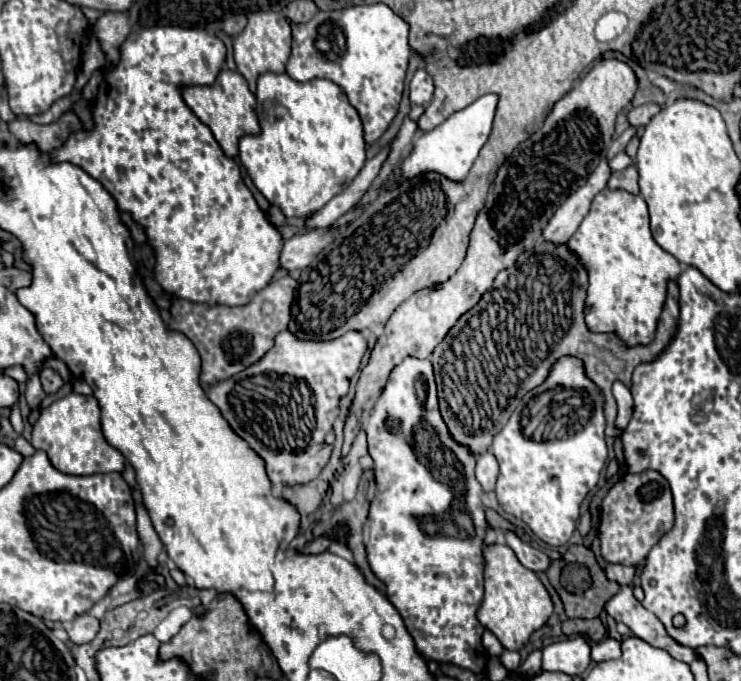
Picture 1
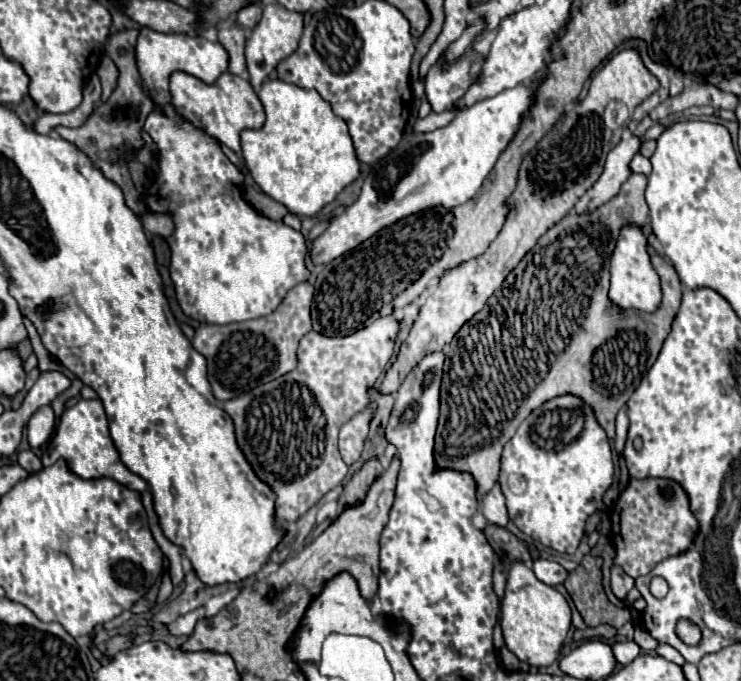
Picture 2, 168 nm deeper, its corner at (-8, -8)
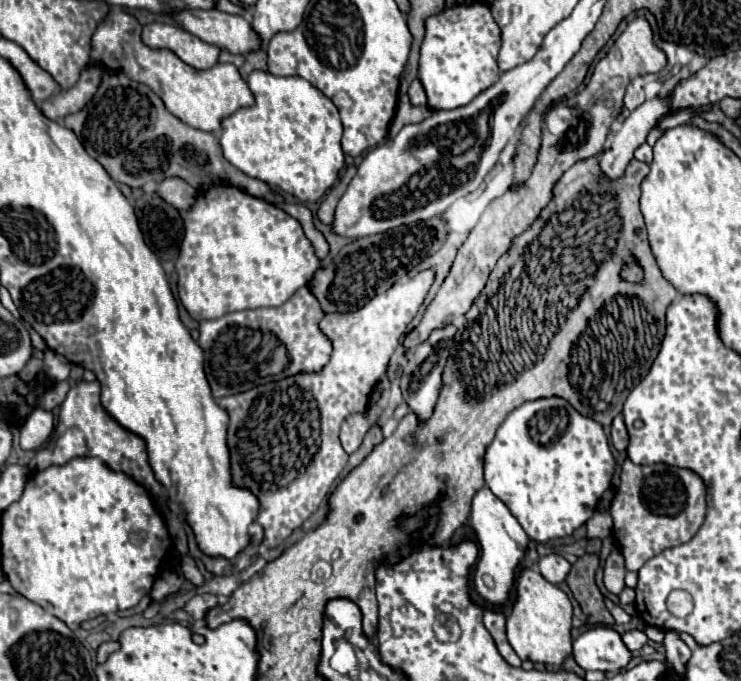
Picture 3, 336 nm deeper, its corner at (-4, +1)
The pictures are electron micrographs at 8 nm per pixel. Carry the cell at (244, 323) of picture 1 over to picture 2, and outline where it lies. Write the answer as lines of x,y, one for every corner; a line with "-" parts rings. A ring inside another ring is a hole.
302,282
286,294
286,298
270,316
224,326
200,324
196,328
192,346
208,360
208,380
212,384
216,400
226,402
252,390
252,386
270,382
272,378
280,378
282,374
294,370
298,340
312,330
310,322
312,296
314,296
312,284

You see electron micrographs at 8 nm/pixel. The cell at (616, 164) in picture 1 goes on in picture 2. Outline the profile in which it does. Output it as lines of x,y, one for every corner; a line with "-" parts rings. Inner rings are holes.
636,154
636,156
632,158
632,162
630,162
630,170
648,176
650,170
652,170
652,166
650,166
650,160
648,160
648,158
644,158
642,154

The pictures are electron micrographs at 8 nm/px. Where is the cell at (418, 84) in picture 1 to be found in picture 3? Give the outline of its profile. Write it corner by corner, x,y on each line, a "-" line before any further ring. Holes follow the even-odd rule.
484,1
452,5
426,19
426,37
420,51
418,79
426,91
428,107
434,111
468,105
478,93
494,85
500,77
496,63
500,49
500,27

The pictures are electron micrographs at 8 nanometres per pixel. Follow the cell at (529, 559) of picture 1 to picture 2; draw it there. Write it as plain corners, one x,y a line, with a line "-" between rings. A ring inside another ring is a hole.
542,558
534,562
532,570
534,570
536,578
538,578
538,580
542,580
544,584
548,584
548,586
556,586
556,584
564,582
564,580
566,580
566,576
568,576
568,572
566,572
558,562
542,560

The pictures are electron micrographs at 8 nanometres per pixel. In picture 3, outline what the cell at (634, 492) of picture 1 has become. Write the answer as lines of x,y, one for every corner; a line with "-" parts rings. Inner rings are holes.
626,459
622,465
622,485
616,491
610,515
614,519
614,537
620,545
620,553
626,559
626,569
638,571
650,557
662,553
664,549
686,543
698,533
706,517
706,483
698,473
690,469
672,467
666,463
636,465
630,459

